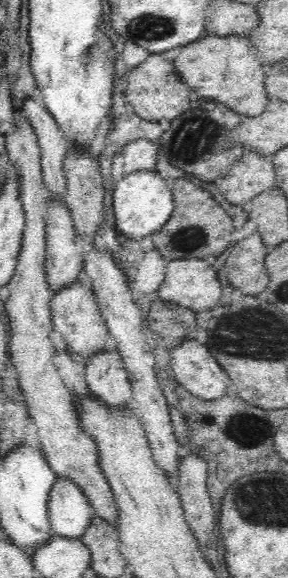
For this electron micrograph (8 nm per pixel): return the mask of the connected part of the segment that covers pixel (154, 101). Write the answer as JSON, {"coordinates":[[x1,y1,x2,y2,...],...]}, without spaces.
{"coordinates":[[155,53,149,55,139,65,130,68,126,73,127,76,127,99,133,104,133,109,139,117,145,120,160,121,167,119,173,121,189,109,191,100,191,87,187,82,183,82,174,61,163,59,163,55]]}

